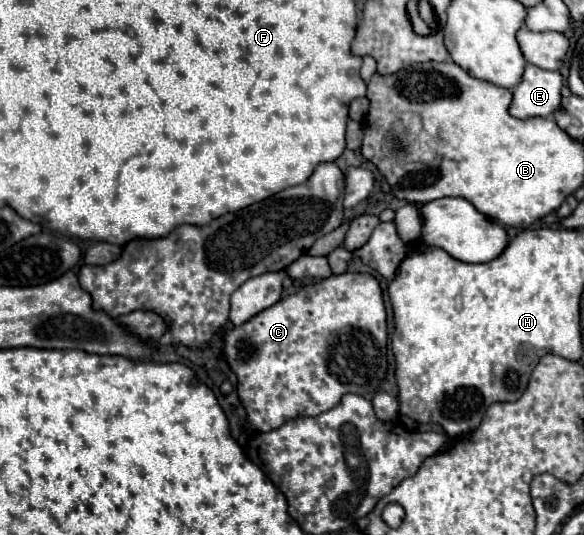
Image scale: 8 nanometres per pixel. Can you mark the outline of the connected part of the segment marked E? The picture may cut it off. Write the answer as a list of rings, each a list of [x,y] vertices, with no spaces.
[[[527,65],[521,83],[513,89],[509,113],[517,119],[551,117],[561,107],[563,77],[559,71],[545,71]]]

